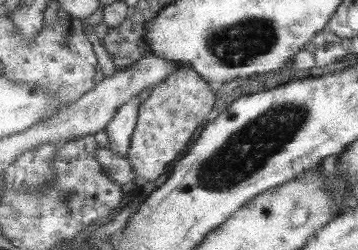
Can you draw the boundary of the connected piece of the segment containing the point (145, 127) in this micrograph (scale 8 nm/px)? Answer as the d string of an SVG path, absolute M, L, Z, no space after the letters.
M183 66L172 71L167 79L153 87L149 97L140 107L140 116L128 153L129 161L135 166L140 181L155 181L167 167L183 155L183 151L193 141L197 129L207 124L207 115L215 105L215 91L198 71Z

